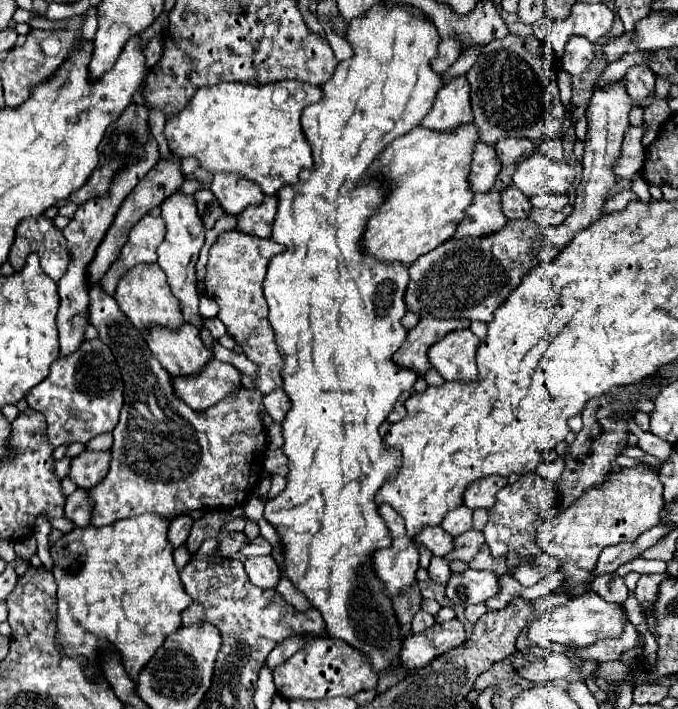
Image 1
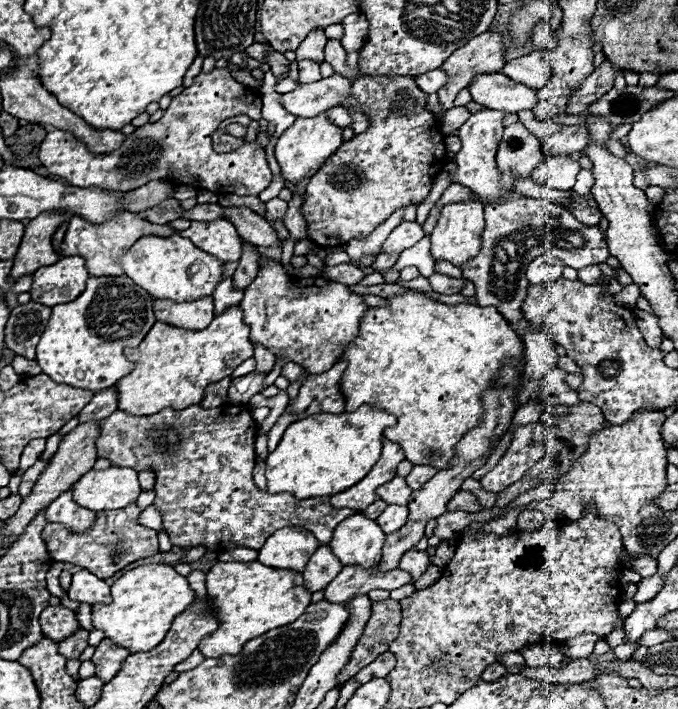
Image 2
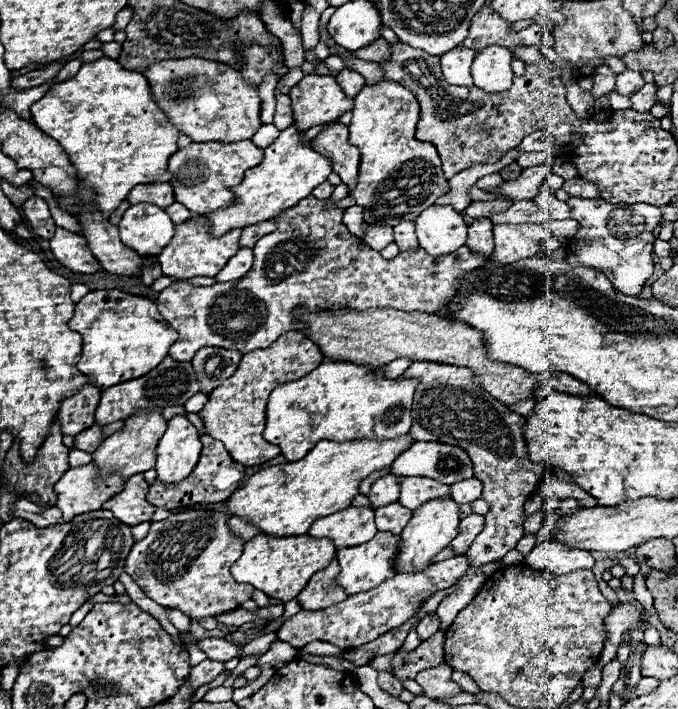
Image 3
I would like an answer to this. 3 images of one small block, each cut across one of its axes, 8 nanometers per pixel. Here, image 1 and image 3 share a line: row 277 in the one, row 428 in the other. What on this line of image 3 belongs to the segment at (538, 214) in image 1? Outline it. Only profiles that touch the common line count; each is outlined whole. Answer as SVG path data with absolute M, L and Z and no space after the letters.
M412 364L402 378L420 378L420 388L416 390L412 406L412 438L464 448L476 466L474 476L484 484L482 498L490 506L484 530L466 552L470 560L468 572L456 582L458 590L438 604L436 614L440 618L440 630L446 630L456 618L456 612L466 608L472 602L472 596L476 596L486 582L488 576L484 576L480 568L502 560L504 554L514 550L518 540L524 536L524 502L540 488L550 466L542 462L536 464L528 458L522 432L526 418L512 412L506 404L498 402L480 384L476 384L472 370L450 364Z

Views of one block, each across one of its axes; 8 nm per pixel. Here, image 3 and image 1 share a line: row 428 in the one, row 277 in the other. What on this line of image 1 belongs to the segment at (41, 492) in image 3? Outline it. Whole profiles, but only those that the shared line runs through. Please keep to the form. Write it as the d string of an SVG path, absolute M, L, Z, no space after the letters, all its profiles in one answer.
M40 216L40 218L26 218L20 222L16 232L16 242L10 250L10 264L16 272L22 270L26 264L28 254L38 254L42 270L58 282L66 266L70 264L70 252L66 246L66 240L62 236L62 230L58 230L52 220Z

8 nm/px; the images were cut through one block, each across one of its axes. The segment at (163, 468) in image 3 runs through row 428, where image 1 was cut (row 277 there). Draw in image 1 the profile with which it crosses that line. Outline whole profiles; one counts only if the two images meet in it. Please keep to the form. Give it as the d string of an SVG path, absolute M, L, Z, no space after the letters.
M172 194L170 198L164 200L162 208L162 218L166 222L166 238L160 244L160 248L156 250L158 254L158 264L164 270L166 278L168 278L168 286L172 290L172 294L180 300L180 312L182 318L196 326L198 330L202 328L202 318L198 314L198 304L200 304L200 292L196 286L196 262L198 262L198 254L204 246L204 224L200 222L200 216L196 212L196 204L192 204L192 196L184 196L184 194Z

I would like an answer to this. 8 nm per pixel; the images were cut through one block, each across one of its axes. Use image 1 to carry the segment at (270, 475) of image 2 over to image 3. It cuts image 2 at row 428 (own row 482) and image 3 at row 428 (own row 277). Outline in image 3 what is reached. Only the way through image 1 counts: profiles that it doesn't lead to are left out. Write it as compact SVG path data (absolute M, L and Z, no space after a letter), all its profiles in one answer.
M322 362L318 368L302 376L300 380L292 380L280 384L270 392L268 408L266 408L266 430L264 438L282 448L282 454L296 462L304 458L320 440L348 442L358 438L390 438L400 436L412 426L412 398L420 380L416 378L386 378L382 368L374 368L370 364L352 364L352 362Z

